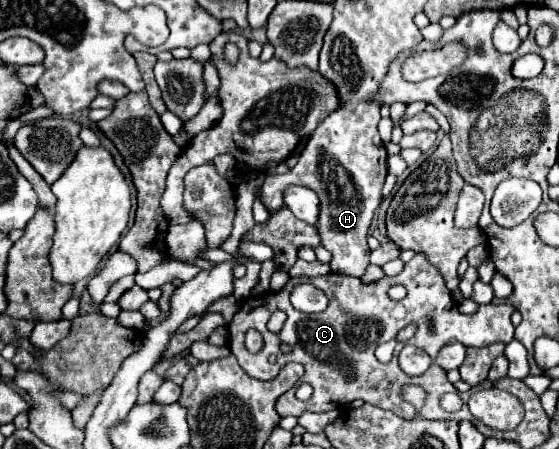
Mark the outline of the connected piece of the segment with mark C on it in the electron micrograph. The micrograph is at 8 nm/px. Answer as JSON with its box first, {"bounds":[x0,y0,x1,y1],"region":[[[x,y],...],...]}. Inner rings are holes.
{"bounds":[228,255,516,421],"region":[[[414,255],[404,271],[396,277],[384,277],[378,283],[372,285],[362,285],[360,279],[354,277],[346,277],[346,275],[336,275],[336,273],[326,273],[320,277],[290,277],[290,281],[280,289],[280,291],[266,291],[264,295],[260,295],[258,299],[246,299],[244,303],[240,303],[240,311],[234,313],[234,319],[228,323],[228,345],[234,353],[234,357],[238,359],[240,367],[254,379],[274,379],[280,371],[280,367],[284,367],[288,361],[298,361],[304,365],[306,373],[300,379],[300,383],[310,383],[314,393],[310,401],[298,401],[294,397],[296,389],[288,389],[288,393],[284,393],[280,397],[280,401],[276,401],[276,411],[280,417],[286,415],[294,415],[300,417],[304,411],[330,411],[332,405],[348,405],[354,399],[362,399],[366,403],[378,405],[382,409],[390,409],[396,415],[404,417],[404,419],[412,419],[416,415],[416,409],[412,405],[408,405],[406,401],[400,399],[400,387],[406,383],[418,383],[426,389],[428,399],[424,405],[424,419],[458,419],[458,421],[472,421],[472,413],[466,407],[468,401],[468,393],[464,393],[462,401],[462,409],[456,411],[454,415],[448,415],[442,407],[440,407],[440,397],[448,391],[454,391],[452,383],[446,379],[446,371],[442,367],[438,367],[436,363],[432,363],[428,367],[426,373],[422,373],[420,377],[410,377],[406,375],[400,367],[398,367],[398,351],[404,343],[396,343],[394,349],[394,357],[388,363],[380,363],[374,355],[376,347],[380,343],[392,341],[396,339],[398,331],[408,327],[410,323],[416,323],[416,335],[412,339],[408,339],[406,343],[410,345],[420,345],[432,359],[436,359],[438,351],[452,339],[460,339],[464,345],[476,345],[476,347],[486,347],[490,343],[510,343],[512,341],[512,323],[510,323],[510,315],[516,311],[516,307],[510,305],[480,305],[476,313],[466,315],[458,311],[458,305],[454,303],[450,289],[446,287],[446,281],[442,279],[442,275],[438,275],[438,269],[424,257],[424,255]],[[296,283],[312,283],[316,287],[320,287],[324,291],[324,295],[330,299],[328,301],[328,309],[322,313],[300,313],[298,309],[292,307],[290,303],[290,291]],[[404,283],[404,287],[408,289],[408,295],[400,301],[394,301],[388,297],[388,289],[392,285]],[[282,309],[286,311],[288,319],[282,327],[280,333],[272,333],[266,323],[272,315],[272,311]],[[428,319],[432,319],[434,331],[428,331]],[[254,327],[262,333],[264,337],[264,347],[258,353],[250,353],[244,347],[244,333]],[[282,345],[290,345],[290,353],[284,353],[280,347]],[[348,373],[358,373],[356,381],[346,381]]]}

